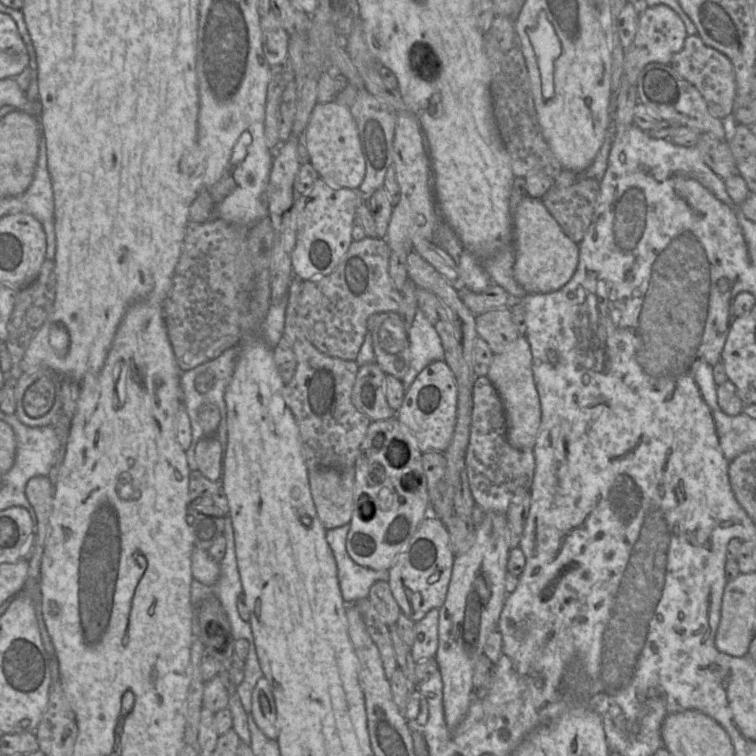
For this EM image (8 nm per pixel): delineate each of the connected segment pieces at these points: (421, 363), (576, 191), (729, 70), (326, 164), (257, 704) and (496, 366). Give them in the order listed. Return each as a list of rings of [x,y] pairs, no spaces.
[[[418,309],[409,331],[410,367],[402,384],[407,389],[416,376],[434,361],[444,361],[441,339],[425,315]]]
[[[580,178],[568,187],[553,184],[541,198],[564,233],[579,244],[593,218],[600,180]]]
[[[688,35],[683,48],[673,56],[670,65],[700,92],[715,117],[733,118],[736,78],[733,64],[726,55],[707,46],[699,36]]]
[[[335,101],[317,103],[302,133],[310,164],[319,177],[330,185],[358,189],[365,176],[365,160],[361,151],[356,122],[349,107]]]
[[[261,677],[252,692],[251,713],[262,732],[270,739],[276,740],[276,705],[269,681]]]
[[[524,335],[519,336],[501,353],[494,355],[487,378],[503,403],[508,442],[517,449],[533,450],[541,423],[541,405],[534,382],[531,347]]]

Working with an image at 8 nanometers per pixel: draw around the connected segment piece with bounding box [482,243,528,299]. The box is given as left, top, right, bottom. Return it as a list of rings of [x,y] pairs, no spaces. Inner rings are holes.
[[[510,243],[503,252],[493,258],[484,260],[482,263],[494,283],[504,288],[513,299],[521,299],[528,293],[516,282],[512,275],[513,261],[514,252],[512,253]]]

